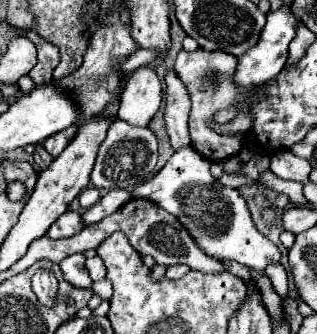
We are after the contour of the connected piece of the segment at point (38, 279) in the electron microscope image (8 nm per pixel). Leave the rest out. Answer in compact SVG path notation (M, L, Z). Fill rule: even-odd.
M38 270L32 278L32 288L36 298L46 304L46 306L54 306L56 296L58 296L58 282L56 278L48 272L48 270Z

